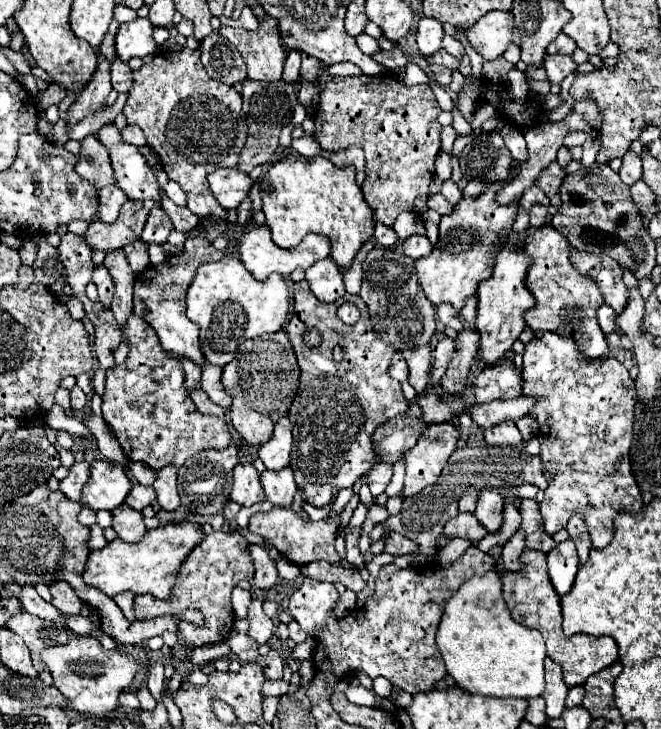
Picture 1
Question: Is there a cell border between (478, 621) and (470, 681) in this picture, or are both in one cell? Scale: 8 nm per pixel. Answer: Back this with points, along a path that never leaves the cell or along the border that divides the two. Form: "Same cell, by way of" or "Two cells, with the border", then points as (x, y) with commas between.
Same cell, by way of (488, 631), (482, 661)

